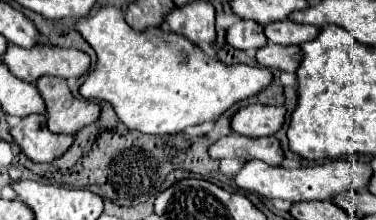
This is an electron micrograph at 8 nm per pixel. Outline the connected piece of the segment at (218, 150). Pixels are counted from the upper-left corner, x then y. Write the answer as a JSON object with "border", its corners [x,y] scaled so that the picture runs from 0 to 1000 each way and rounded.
{"border":[[[609,609],[556,664],[556,709],[572,727],[625,709],[646,736],[684,718],[684,727],[699,727],[721,755],[747,755],[747,736],[753,736],[753,682],[747,682],[742,636],[731,618],[662,627],[662,618]]]}

